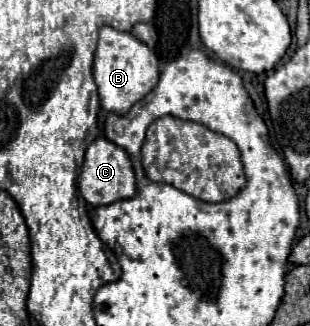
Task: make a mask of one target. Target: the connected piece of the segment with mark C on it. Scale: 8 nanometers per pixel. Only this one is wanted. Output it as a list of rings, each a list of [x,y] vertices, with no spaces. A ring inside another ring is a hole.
[[[104,137],[94,139],[86,149],[84,165],[82,165],[80,177],[78,177],[78,189],[84,197],[84,201],[92,207],[110,205],[114,201],[132,197],[136,193],[136,185],[134,185],[134,171],[132,171],[128,153]]]

